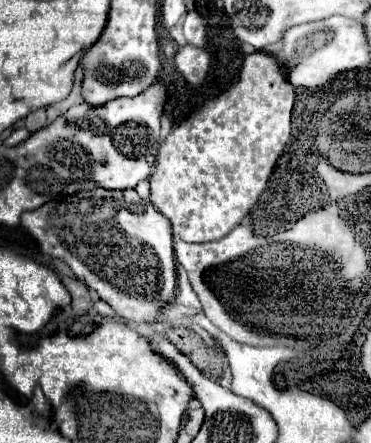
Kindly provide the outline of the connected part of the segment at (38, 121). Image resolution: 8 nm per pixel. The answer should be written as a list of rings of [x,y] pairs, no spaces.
[[[44,108],[34,110],[32,114],[28,114],[28,118],[26,118],[26,128],[28,128],[30,132],[36,132],[36,130],[40,130],[40,128],[44,128],[44,126],[46,126],[46,110],[44,110]]]

